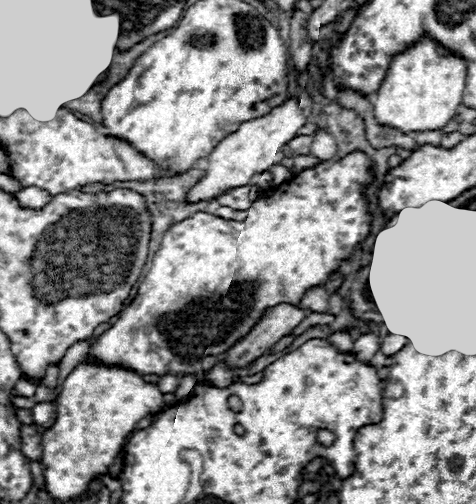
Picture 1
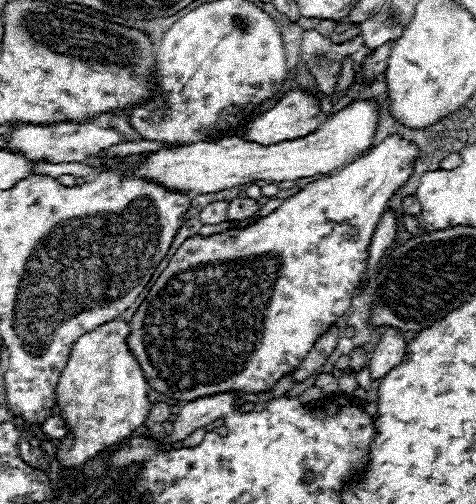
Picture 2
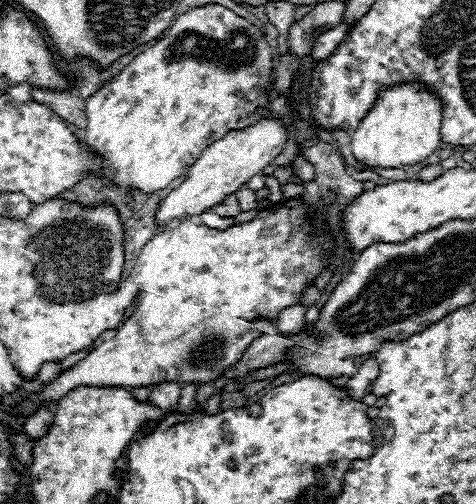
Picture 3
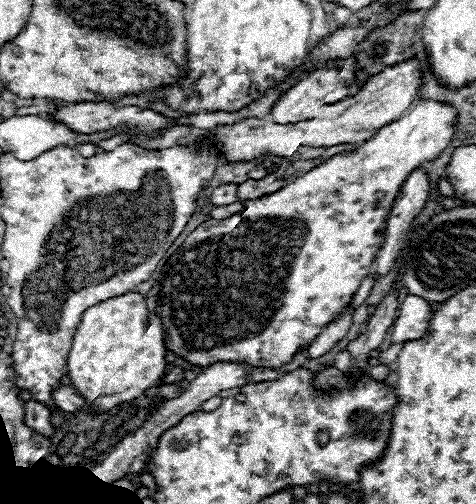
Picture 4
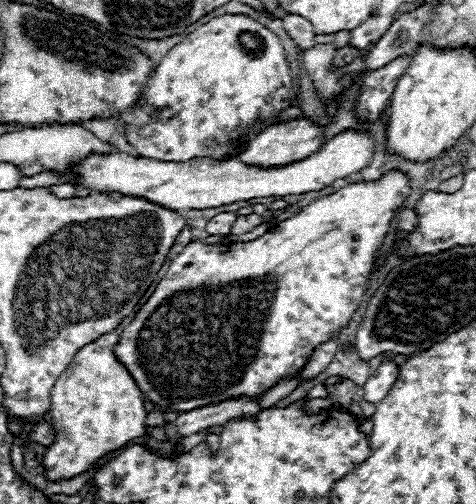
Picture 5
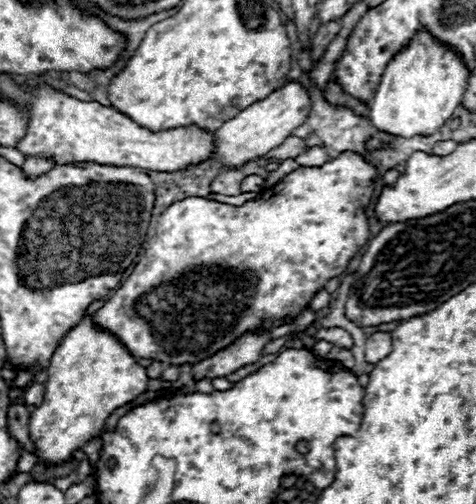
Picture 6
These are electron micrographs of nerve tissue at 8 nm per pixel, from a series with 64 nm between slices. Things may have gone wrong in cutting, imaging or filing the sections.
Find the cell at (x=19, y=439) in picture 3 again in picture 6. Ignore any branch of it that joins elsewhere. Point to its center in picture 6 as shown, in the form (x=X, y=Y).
(x=18, y=419)

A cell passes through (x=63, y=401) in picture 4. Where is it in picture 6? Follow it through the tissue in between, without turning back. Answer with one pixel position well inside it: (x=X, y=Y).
(x=34, y=393)

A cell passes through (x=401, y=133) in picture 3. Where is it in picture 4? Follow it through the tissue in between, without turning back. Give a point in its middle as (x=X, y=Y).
(x=475, y=27)

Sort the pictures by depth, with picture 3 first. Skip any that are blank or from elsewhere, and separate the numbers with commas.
3, 1, 6, 5, 2, 4

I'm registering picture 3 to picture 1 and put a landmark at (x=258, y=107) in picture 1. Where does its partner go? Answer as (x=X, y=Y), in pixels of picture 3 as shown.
(x=244, y=116)

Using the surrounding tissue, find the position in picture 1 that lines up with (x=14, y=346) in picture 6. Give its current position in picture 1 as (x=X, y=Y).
(x=27, y=369)

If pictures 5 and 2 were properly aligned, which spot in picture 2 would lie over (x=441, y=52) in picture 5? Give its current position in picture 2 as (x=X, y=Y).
(x=433, y=31)

